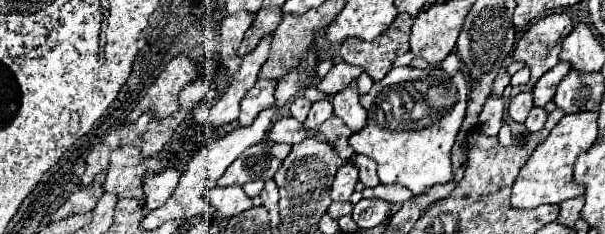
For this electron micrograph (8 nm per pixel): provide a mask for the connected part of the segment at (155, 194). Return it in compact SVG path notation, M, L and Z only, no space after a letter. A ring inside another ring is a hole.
M167 168L159 174L153 174L145 180L145 208L153 210L153 208L161 208L169 196L173 194L177 182L179 182L181 172L175 168Z

